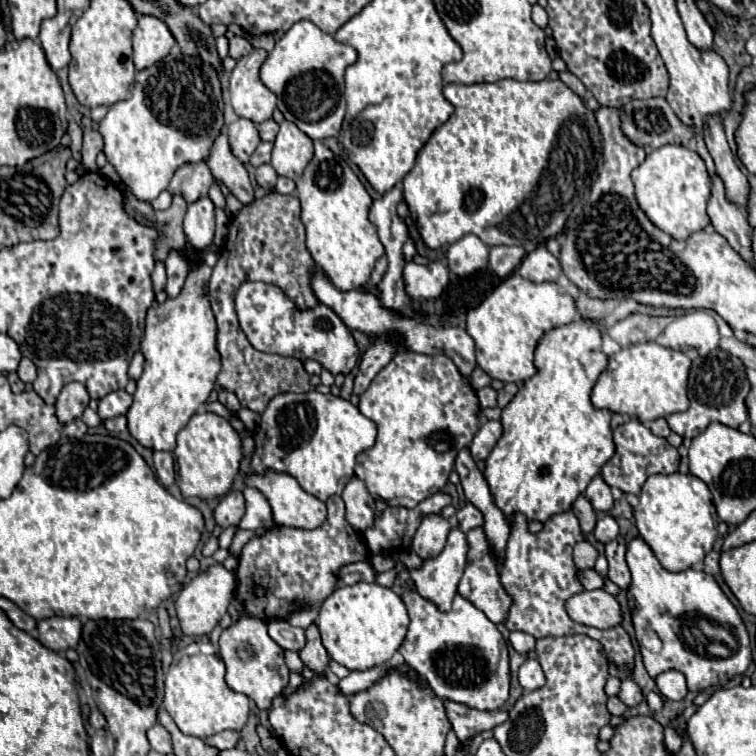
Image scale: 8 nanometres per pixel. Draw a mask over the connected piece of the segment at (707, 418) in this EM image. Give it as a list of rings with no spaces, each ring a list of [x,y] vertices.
[[[714,349],[706,357],[696,357],[692,361],[692,369],[688,377],[690,409],[682,413],[672,413],[666,417],[666,421],[670,429],[684,439],[694,439],[714,421],[736,429],[740,423],[748,419],[748,407],[746,407],[748,391],[750,391],[750,383],[746,379],[744,363],[722,349]]]

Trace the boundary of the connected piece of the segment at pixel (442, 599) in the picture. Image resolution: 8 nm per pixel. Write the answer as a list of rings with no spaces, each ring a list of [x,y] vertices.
[[[454,527],[444,551],[434,559],[426,559],[420,569],[410,571],[418,595],[436,603],[440,611],[450,611],[452,607],[452,599],[466,565],[466,551],[466,535]]]

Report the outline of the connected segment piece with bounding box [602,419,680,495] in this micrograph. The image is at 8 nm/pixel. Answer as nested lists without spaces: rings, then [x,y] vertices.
[[[630,419],[628,423],[620,425],[614,431],[614,445],[616,453],[612,459],[602,467],[602,477],[610,487],[618,487],[624,493],[640,493],[640,487],[652,473],[674,473],[680,465],[680,453],[662,437],[656,437],[646,425],[638,419]]]

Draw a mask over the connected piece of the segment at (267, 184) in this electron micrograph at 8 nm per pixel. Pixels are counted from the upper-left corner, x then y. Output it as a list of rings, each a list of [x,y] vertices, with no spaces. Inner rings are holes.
[[[260,165],[256,167],[256,183],[264,189],[274,189],[276,185],[276,179],[278,179],[278,173],[272,169],[272,165]]]

